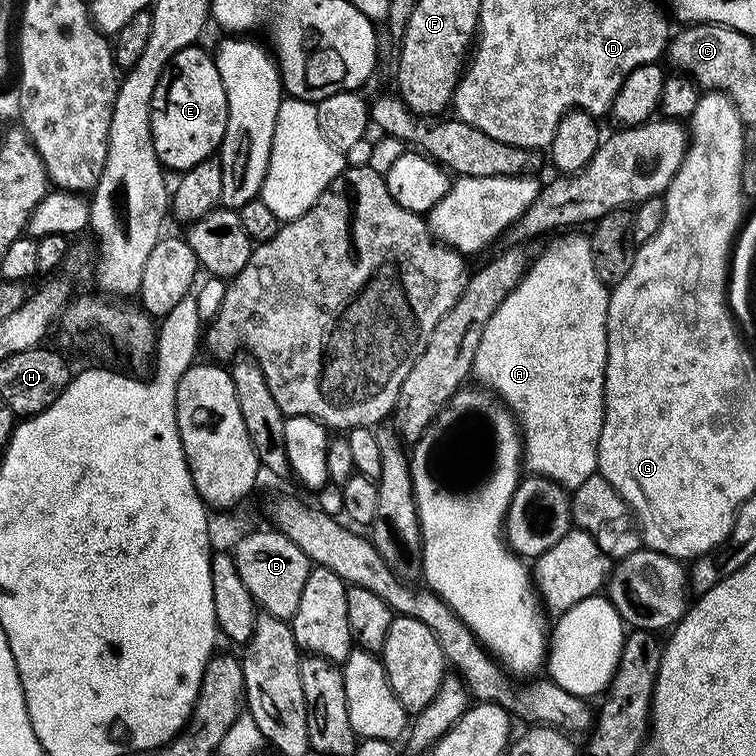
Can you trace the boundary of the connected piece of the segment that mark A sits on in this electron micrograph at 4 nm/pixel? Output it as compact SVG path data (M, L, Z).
M564 234L561 240L556 240L540 257L533 259L529 263L527 272L522 279L518 282L516 286L509 292L509 296L505 298L497 310L494 311L493 316L488 322L486 322L484 329L480 332L478 339L475 341L476 348L474 348L474 358L472 364L472 372L474 376L480 380L479 383L483 387L493 391L501 400L507 404L508 408L512 411L512 415L516 417L516 423L520 426L520 431L522 433L522 443L524 445L524 455L522 457L522 464L529 473L544 476L547 480L554 480L557 484L563 486L563 488L569 490L575 490L578 486L582 486L582 482L586 482L586 478L597 475L598 469L596 463L598 462L598 438L602 434L602 426L604 425L604 379L606 378L606 362L608 361L608 298L610 295L609 285L602 282L602 278L598 278L598 270L594 270L594 258L592 257L592 241L587 235L584 236L570 236L574 234Z

